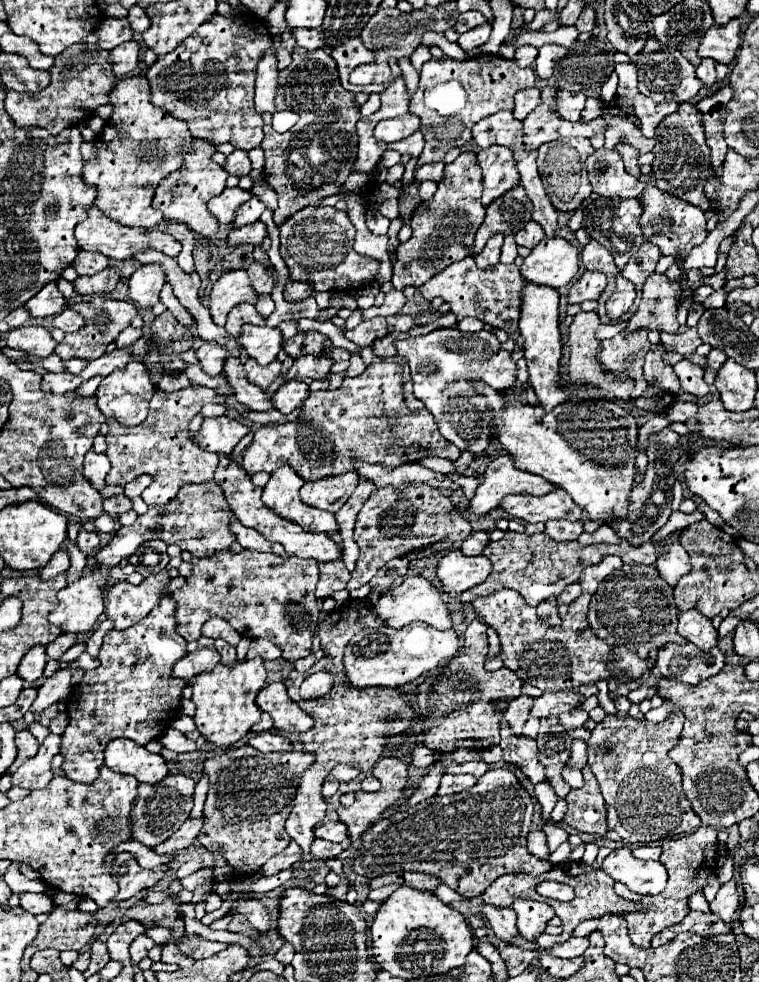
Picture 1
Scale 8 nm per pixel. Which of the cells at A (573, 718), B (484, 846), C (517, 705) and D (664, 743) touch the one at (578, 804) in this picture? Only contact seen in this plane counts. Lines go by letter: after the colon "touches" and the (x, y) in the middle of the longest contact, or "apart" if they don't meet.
A: apart
B: apart
C: apart
D: touches (604, 801)

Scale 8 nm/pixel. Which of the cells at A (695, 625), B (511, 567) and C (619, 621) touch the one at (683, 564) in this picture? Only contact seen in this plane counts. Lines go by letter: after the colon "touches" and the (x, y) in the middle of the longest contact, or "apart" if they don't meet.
A: apart
B: touches (659, 548)
C: touches (666, 581)

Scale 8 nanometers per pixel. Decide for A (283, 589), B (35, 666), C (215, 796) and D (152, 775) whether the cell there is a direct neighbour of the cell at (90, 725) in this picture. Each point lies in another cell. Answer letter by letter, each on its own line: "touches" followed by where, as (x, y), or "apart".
A: touches (177, 620)
B: apart
C: apart
D: touches (116, 739)

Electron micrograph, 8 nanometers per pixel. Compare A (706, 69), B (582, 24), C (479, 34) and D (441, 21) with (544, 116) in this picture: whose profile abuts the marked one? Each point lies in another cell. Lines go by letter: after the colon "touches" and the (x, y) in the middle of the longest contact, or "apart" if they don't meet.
A: apart
B: apart
C: apart
D: apart

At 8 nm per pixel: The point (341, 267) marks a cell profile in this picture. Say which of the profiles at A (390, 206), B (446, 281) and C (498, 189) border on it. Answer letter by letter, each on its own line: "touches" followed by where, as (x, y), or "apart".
A: apart
B: apart
C: apart

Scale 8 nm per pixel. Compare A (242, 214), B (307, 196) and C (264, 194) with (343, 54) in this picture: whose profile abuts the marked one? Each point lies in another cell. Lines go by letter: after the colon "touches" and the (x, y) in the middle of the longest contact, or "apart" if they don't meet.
A: apart
B: touches (338, 74)
C: apart

